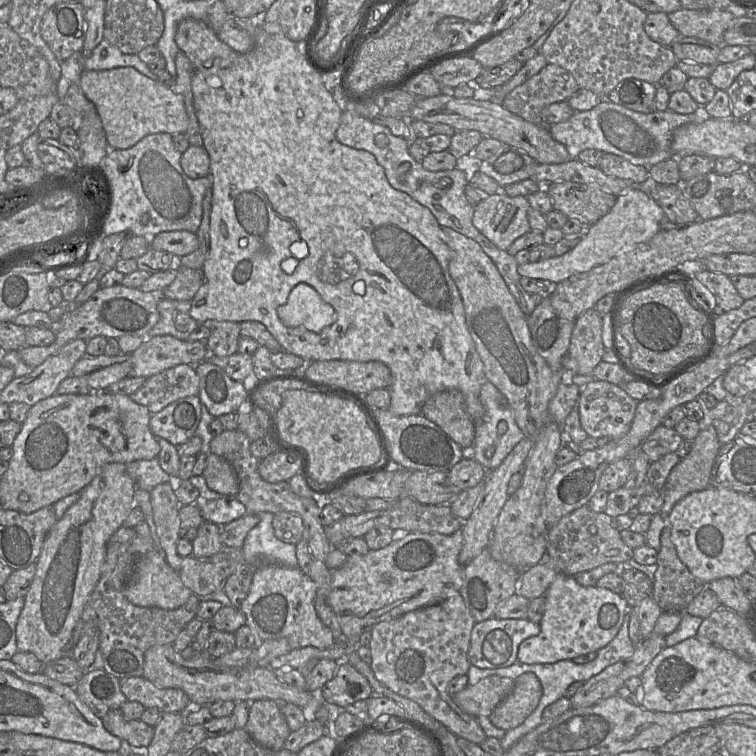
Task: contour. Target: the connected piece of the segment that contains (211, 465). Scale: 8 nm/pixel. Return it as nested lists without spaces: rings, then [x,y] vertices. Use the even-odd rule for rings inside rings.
[[[208,454],[204,476],[208,487],[225,497],[236,497],[239,492],[238,476],[232,465],[224,458]]]

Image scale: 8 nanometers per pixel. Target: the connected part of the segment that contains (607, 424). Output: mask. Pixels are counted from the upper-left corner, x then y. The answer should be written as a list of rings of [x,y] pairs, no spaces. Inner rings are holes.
[[[602,380],[589,382],[581,388],[577,403],[580,424],[590,437],[619,438],[628,432],[637,404],[638,401],[630,397],[620,385]]]

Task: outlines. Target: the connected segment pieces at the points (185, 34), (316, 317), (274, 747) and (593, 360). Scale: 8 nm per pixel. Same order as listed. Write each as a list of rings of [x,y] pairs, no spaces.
[[[182,20],[177,26],[175,42],[189,58],[195,70],[226,68],[235,62],[237,55],[240,55],[220,40],[204,20]]]
[[[298,283],[289,293],[286,303],[278,306],[280,321],[295,328],[322,332],[336,320],[336,311],[320,294],[306,283]]]
[[[270,699],[250,702],[245,730],[255,742],[273,752],[284,748],[291,733],[279,702]]]
[[[591,308],[575,321],[567,354],[577,362],[576,374],[592,375],[593,369],[602,361],[605,351],[602,318],[595,308]]]

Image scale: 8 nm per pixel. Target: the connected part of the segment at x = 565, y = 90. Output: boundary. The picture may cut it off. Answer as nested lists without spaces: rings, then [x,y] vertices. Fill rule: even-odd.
[[[547,63],[538,73],[514,88],[502,101],[510,112],[535,125],[545,125],[542,110],[550,104],[567,101],[579,86],[563,67]]]

